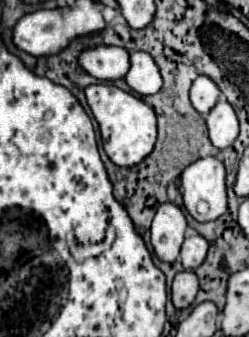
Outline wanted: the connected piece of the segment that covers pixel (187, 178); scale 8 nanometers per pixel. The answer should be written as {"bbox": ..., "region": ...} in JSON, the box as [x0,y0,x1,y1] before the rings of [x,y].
{"bbox":[181,157,227,221],"region":[[[217,157],[191,163],[181,173],[185,209],[197,221],[215,221],[227,211],[225,167]]]}

